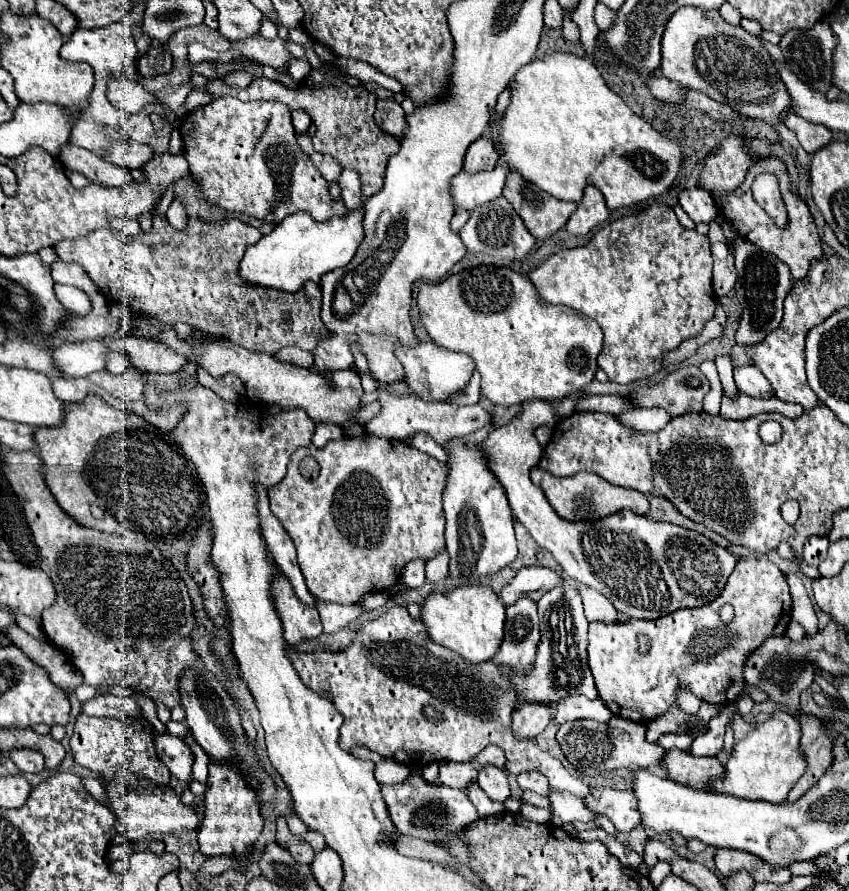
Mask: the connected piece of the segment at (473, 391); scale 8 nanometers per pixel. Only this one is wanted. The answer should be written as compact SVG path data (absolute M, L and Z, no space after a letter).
M476 371L476 373L472 375L468 387L466 387L452 403L454 403L454 405L474 405L474 403L478 403L478 399L480 399L480 375L478 375L478 371Z

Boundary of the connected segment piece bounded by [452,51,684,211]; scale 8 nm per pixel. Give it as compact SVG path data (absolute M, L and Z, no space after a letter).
M564 51L546 53L542 59L534 59L532 63L524 65L508 85L510 89L510 105L506 107L500 119L500 159L492 171L482 173L466 173L460 171L452 179L452 197L456 207L464 207L472 211L476 205L482 205L490 199L502 195L504 187L504 169L512 169L522 179L534 183L542 191L554 195L562 201L578 203L582 199L582 191L586 185L598 187L604 197L608 209L624 209L634 207L646 199L658 197L670 189L674 183L680 163L682 163L682 149L684 145L678 141L666 139L662 133L650 127L648 121L640 119L632 113L632 109L606 85L600 71L594 67L592 59L578 57Z

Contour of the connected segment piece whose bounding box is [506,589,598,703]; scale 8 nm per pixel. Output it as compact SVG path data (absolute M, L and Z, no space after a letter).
M556 589L548 591L540 601L538 601L538 617L540 617L540 647L536 655L536 667L526 675L526 673L512 673L512 669L506 669L510 673L510 681L516 687L518 699L520 701L540 701L540 703L558 703L566 695L586 695L588 699L596 699L598 691L592 679L592 673L588 669L588 655L586 655L586 645L588 645L588 621L582 611L582 601L568 601L568 611L558 609L556 611Z

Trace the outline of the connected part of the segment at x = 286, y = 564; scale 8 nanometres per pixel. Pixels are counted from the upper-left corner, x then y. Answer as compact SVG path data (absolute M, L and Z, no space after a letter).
M258 489L258 515L260 515L260 529L268 547L268 553L272 555L272 559L276 561L276 565L282 569L282 573L290 579L296 595L300 597L300 601L308 603L308 605L316 605L316 599L310 595L302 571L298 567L296 561L296 547L290 539L290 535L286 533L286 529L280 525L280 521L272 515L270 507L268 507L268 495L264 489Z

